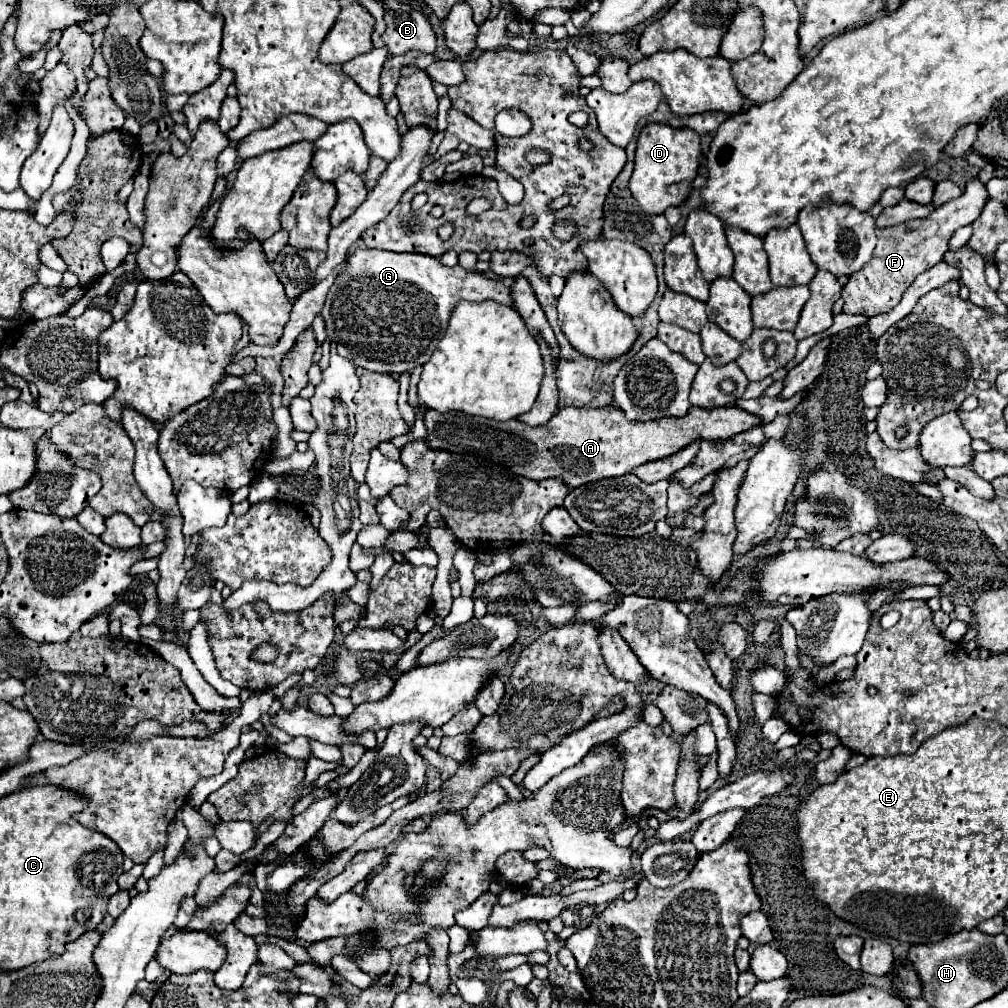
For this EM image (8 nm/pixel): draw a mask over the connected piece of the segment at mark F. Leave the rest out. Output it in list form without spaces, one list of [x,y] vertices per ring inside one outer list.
[[[972,179],[966,183],[966,189],[958,199],[936,207],[926,219],[906,221],[894,227],[878,229],[878,245],[874,249],[872,259],[860,271],[852,273],[848,285],[842,289],[844,313],[874,317],[880,313],[888,313],[892,307],[896,307],[906,289],[912,285],[912,281],[944,259],[952,233],[958,227],[972,225],[980,217],[986,201],[986,185],[980,179]]]

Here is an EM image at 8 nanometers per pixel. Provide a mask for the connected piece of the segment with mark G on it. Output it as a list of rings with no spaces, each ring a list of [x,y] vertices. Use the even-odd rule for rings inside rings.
[[[356,249],[348,257],[346,271],[336,277],[328,301],[324,303],[322,317],[326,321],[328,339],[336,343],[336,351],[348,357],[356,367],[380,373],[406,373],[418,365],[424,365],[436,351],[446,327],[450,313],[458,301],[496,301],[514,307],[510,289],[496,279],[488,279],[482,273],[466,271],[460,265],[446,267],[434,257],[424,257],[418,253],[392,253],[380,249]]]

